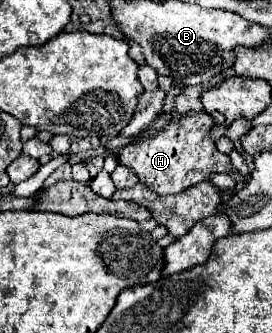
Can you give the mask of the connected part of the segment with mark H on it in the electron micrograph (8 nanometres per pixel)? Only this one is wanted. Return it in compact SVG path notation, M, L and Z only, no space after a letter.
M188 112L178 124L170 122L166 130L122 148L118 162L130 166L140 182L148 184L158 194L178 194L188 186L208 180L212 172L228 174L232 170L232 162L230 156L216 150L214 140L210 138L212 124L214 120L206 112Z

